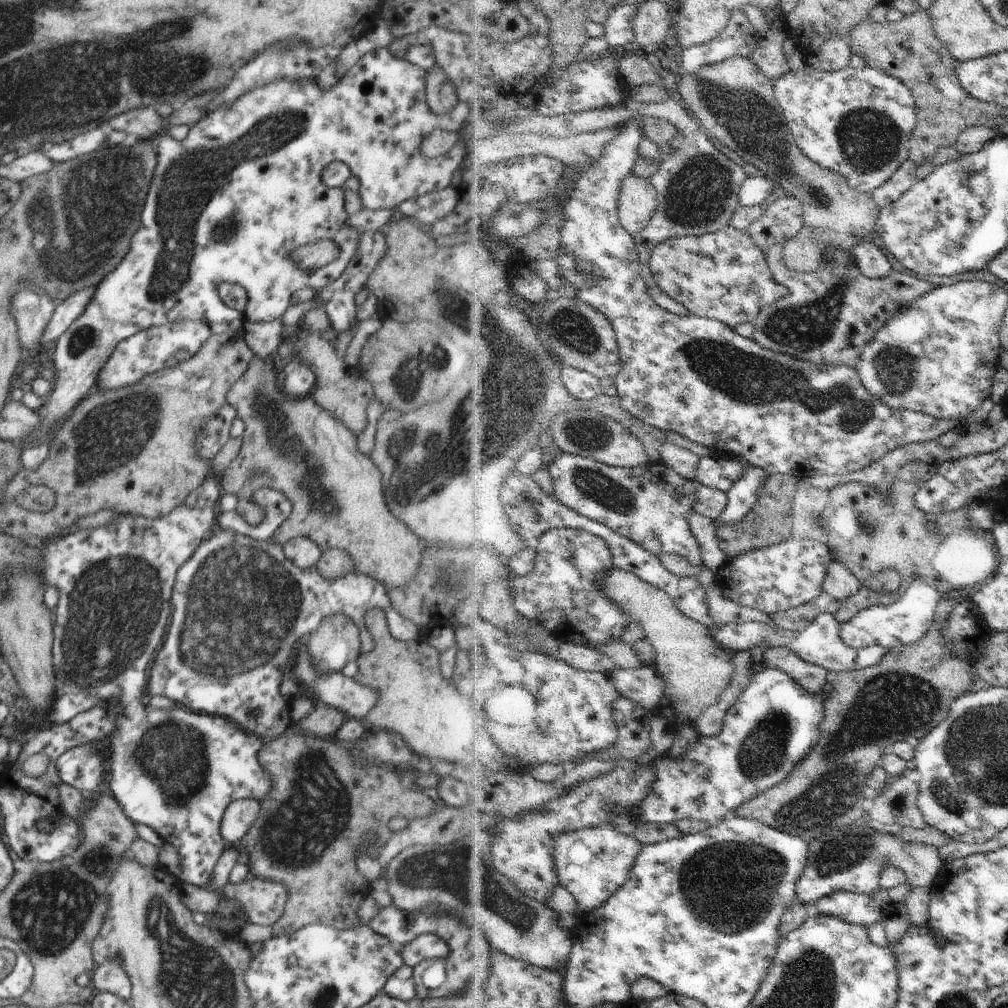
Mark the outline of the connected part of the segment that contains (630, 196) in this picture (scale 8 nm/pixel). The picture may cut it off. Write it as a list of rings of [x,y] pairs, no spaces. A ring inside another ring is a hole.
[[[630,171],[621,182],[619,215],[622,224],[634,236],[648,228],[650,221],[659,209],[659,192],[643,176]]]

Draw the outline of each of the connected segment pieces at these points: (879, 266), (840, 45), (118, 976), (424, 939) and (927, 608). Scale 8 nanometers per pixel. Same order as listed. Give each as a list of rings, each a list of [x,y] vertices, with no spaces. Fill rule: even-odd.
[[[866,239],[852,249],[854,260],[860,266],[862,272],[871,279],[888,278],[894,274],[897,262],[890,262],[886,252],[874,243],[874,239]]]
[[[834,37],[820,48],[817,53],[810,53],[808,64],[818,70],[830,72],[840,71],[848,67],[852,62],[852,56],[856,52],[848,43],[848,40],[842,37]]]
[[[120,963],[97,964],[90,977],[90,985],[92,985],[95,992],[115,994],[129,1002],[129,998],[131,997],[131,982],[128,975],[120,966]]]
[[[420,934],[400,948],[402,961],[414,968],[425,958],[446,957],[447,944],[435,934]]]
[[[916,579],[909,588],[909,591],[904,595],[902,600],[899,600],[893,605],[874,605],[870,608],[865,608],[861,613],[858,613],[852,620],[849,620],[843,625],[843,639],[853,647],[864,648],[870,645],[884,645],[890,648],[900,647],[902,645],[911,645],[917,643],[925,637],[929,632],[929,628],[934,625],[939,605],[943,602],[941,593],[933,585],[925,583],[921,579]]]

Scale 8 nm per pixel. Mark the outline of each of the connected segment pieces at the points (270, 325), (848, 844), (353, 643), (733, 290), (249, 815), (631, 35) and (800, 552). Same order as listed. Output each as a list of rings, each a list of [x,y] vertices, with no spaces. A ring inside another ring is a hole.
[[[282,319],[260,324],[245,320],[242,328],[245,330],[245,341],[255,358],[260,360],[271,358],[276,353],[280,340],[286,335]]]
[[[869,811],[862,820],[841,830],[833,830],[810,845],[809,868],[797,886],[798,899],[813,907],[825,896],[845,890],[872,895],[882,891],[883,873],[889,867],[898,867],[909,874],[913,887],[929,887],[935,882],[943,863],[938,856],[938,847],[925,843],[910,843],[896,836],[895,832],[879,832],[870,826]]]
[[[342,613],[325,616],[321,625],[306,636],[304,642],[319,673],[342,671],[348,662],[356,661],[361,653],[359,628],[349,616]]]
[[[731,224],[715,233],[668,239],[653,252],[651,270],[663,292],[686,305],[694,315],[720,319],[732,328],[738,328],[745,322],[754,324],[764,308],[772,306],[789,294],[789,288],[778,282],[763,248],[753,241],[747,231],[737,229]]]
[[[238,799],[228,804],[220,827],[226,844],[231,846],[234,842],[241,840],[260,813],[261,804],[256,799]]]
[[[638,2],[620,5],[610,16],[604,25],[604,38],[611,46],[626,46],[637,44],[637,32],[635,31],[635,19],[639,14]]]
[[[791,538],[782,544],[732,559],[717,577],[724,596],[772,616],[818,600],[826,591],[825,582],[834,560],[828,544],[813,539]]]

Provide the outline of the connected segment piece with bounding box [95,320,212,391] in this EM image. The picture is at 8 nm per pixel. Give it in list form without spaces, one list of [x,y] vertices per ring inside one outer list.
[[[178,321],[165,325],[145,328],[121,340],[99,370],[95,389],[116,391],[140,383],[145,376],[165,368],[187,361],[194,356],[200,347],[212,336],[211,328],[206,321]]]

